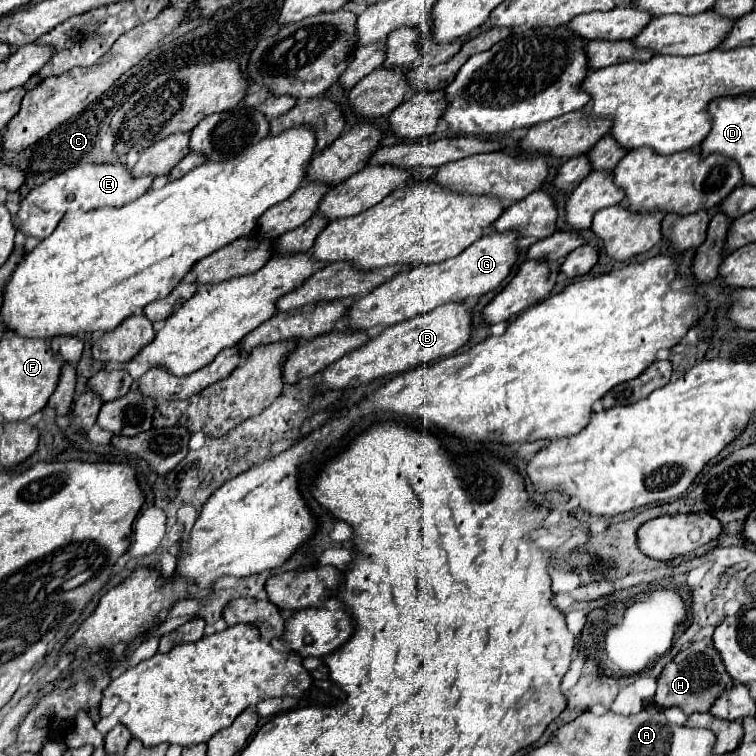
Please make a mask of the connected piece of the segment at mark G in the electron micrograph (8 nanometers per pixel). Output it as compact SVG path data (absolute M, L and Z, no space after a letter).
M494 230L476 240L456 258L448 258L436 264L422 264L386 280L374 292L352 304L352 308L344 318L346 328L372 330L376 326L392 326L412 316L430 312L436 306L482 296L502 284L502 280L510 274L516 260L518 260L518 236L514 234L514 230L508 232Z

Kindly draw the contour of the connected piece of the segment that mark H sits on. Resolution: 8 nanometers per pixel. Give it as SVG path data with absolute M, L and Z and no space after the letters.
M700 640L690 644L686 650L680 650L672 662L668 662L658 678L658 690L654 696L654 702L662 708L670 708L670 706L678 706L682 708L688 716L692 712L708 712L710 704L714 704L714 700L732 686L730 674L726 672L726 668L722 668L722 660L718 660L718 652L714 652L712 640Z

